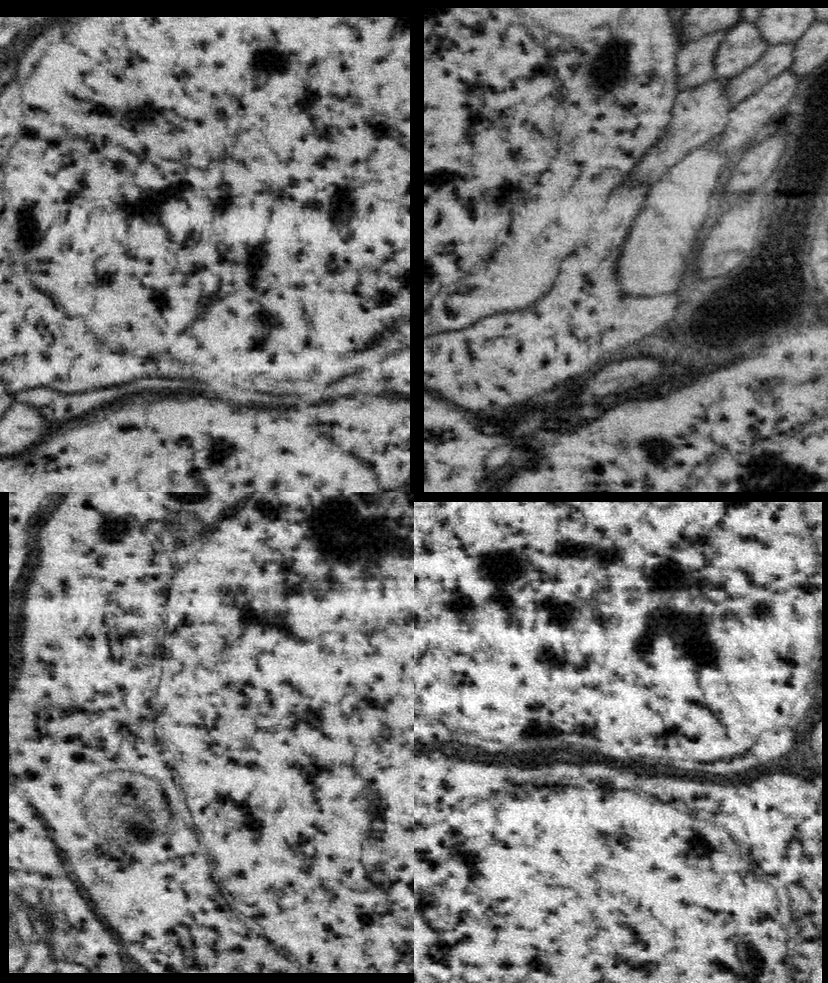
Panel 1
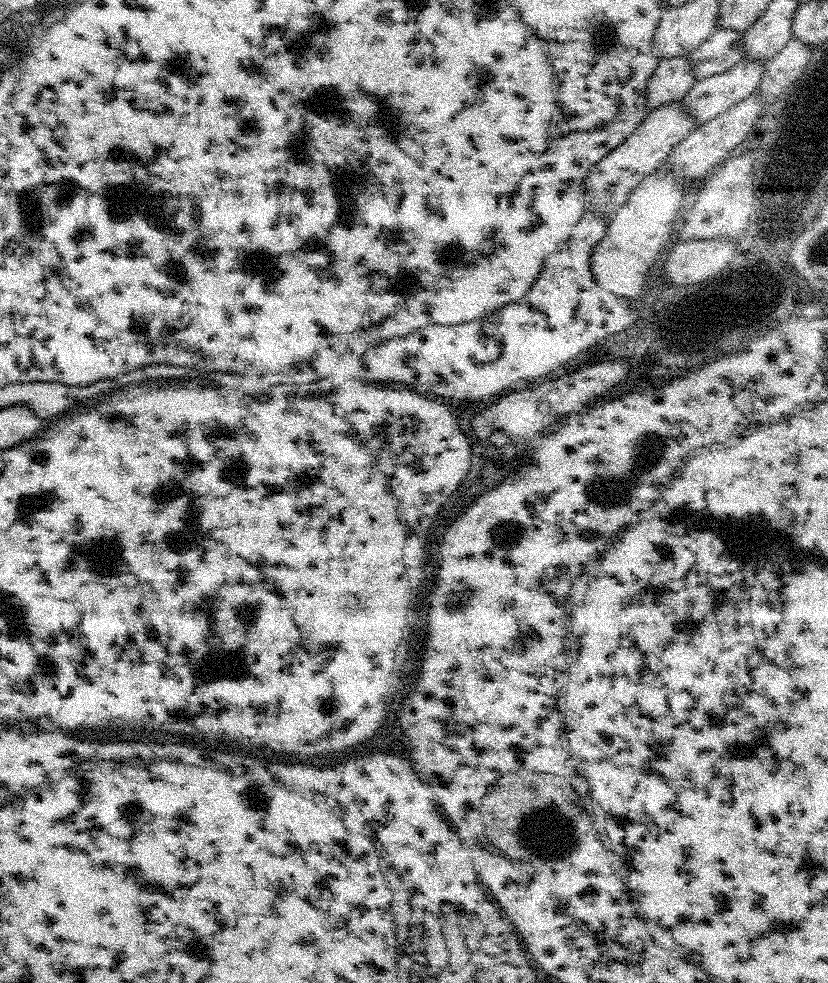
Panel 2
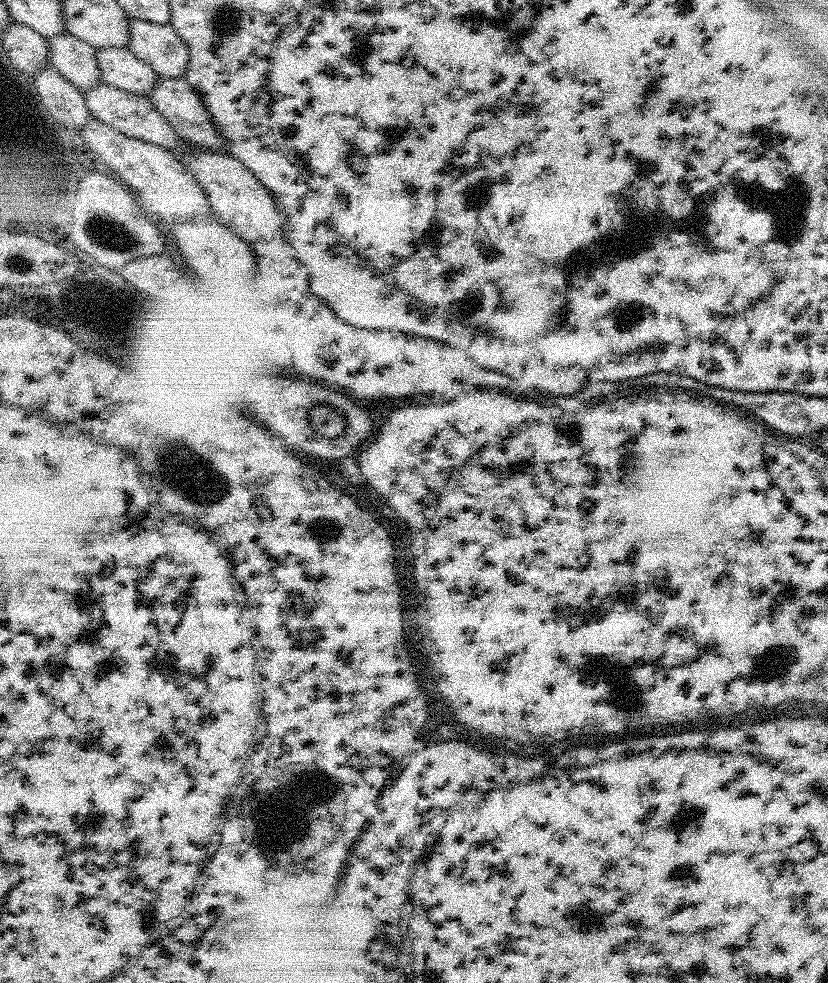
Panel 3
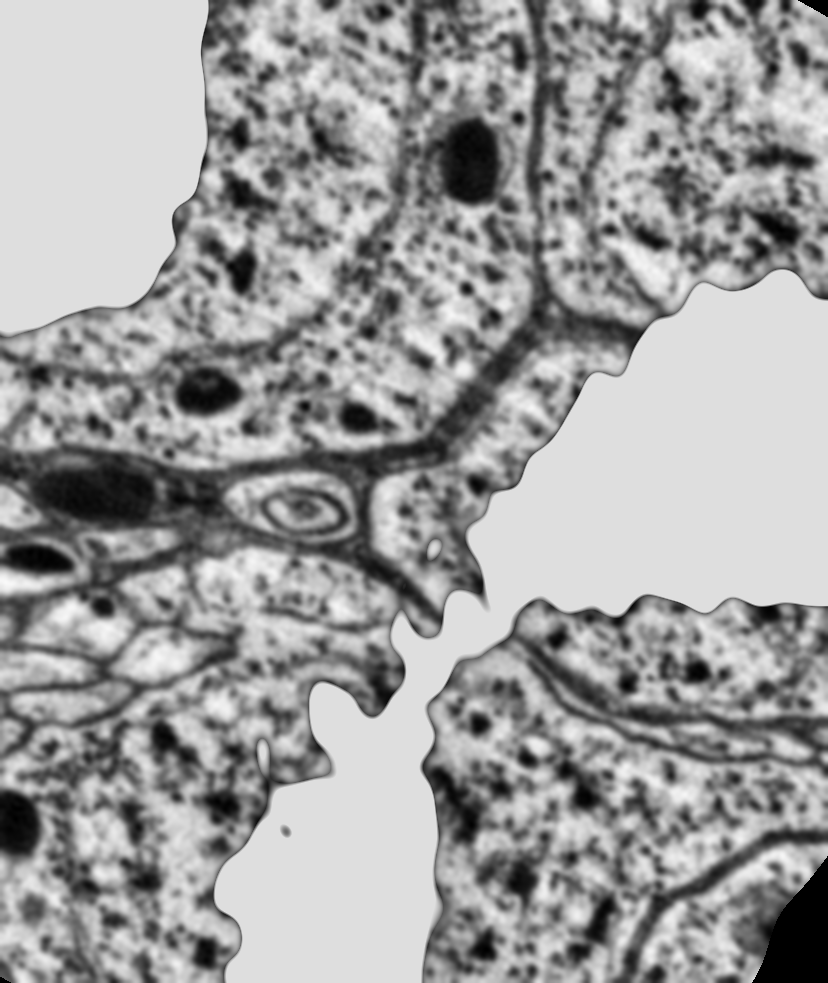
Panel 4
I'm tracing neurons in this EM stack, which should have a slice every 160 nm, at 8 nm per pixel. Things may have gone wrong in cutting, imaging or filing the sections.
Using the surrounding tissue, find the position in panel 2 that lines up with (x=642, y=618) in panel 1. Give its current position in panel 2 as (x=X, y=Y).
(x=234, y=608)

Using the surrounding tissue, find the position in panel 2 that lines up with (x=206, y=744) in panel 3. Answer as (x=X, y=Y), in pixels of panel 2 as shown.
(x=621, y=744)

